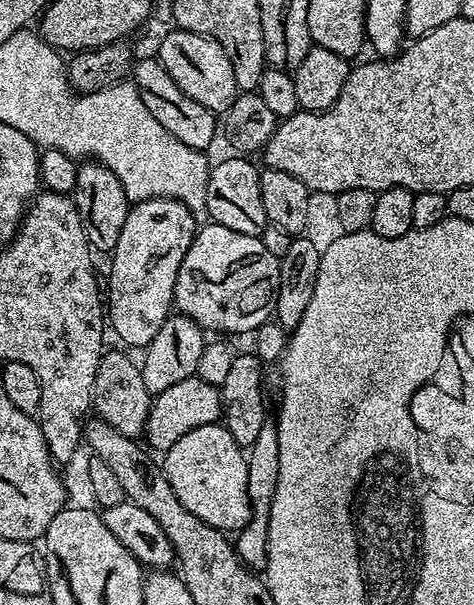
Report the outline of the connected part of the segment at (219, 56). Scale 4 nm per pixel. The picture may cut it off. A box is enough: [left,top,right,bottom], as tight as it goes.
[155,29,239,113]

